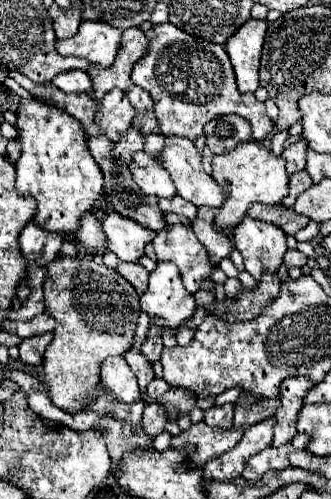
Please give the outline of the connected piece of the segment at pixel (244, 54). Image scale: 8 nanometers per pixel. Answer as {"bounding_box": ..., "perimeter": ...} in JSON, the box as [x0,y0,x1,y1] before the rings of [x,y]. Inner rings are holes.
{"bounding_box":[225,18,267,92],"perimeter":[[[251,18],[225,42],[225,50],[231,58],[237,76],[237,86],[241,92],[255,92],[259,88],[257,70],[265,32],[267,32],[267,20]]]}

